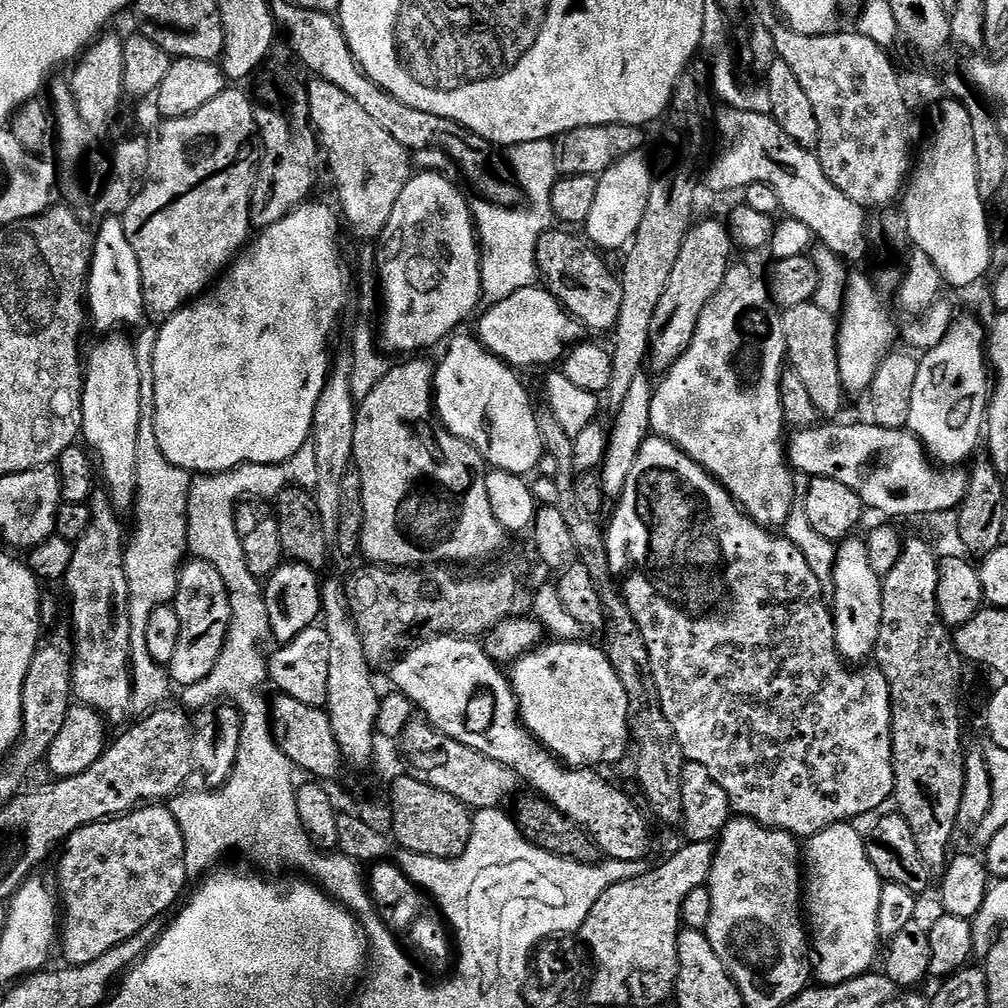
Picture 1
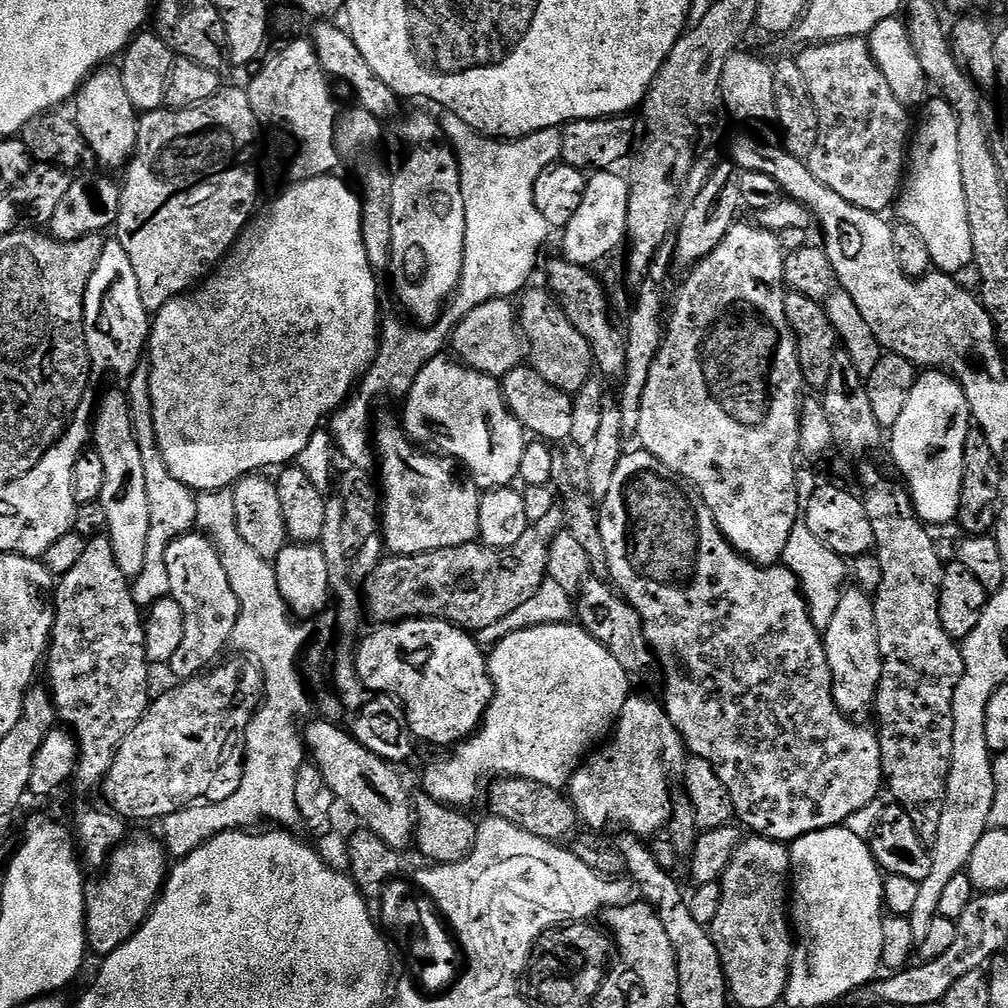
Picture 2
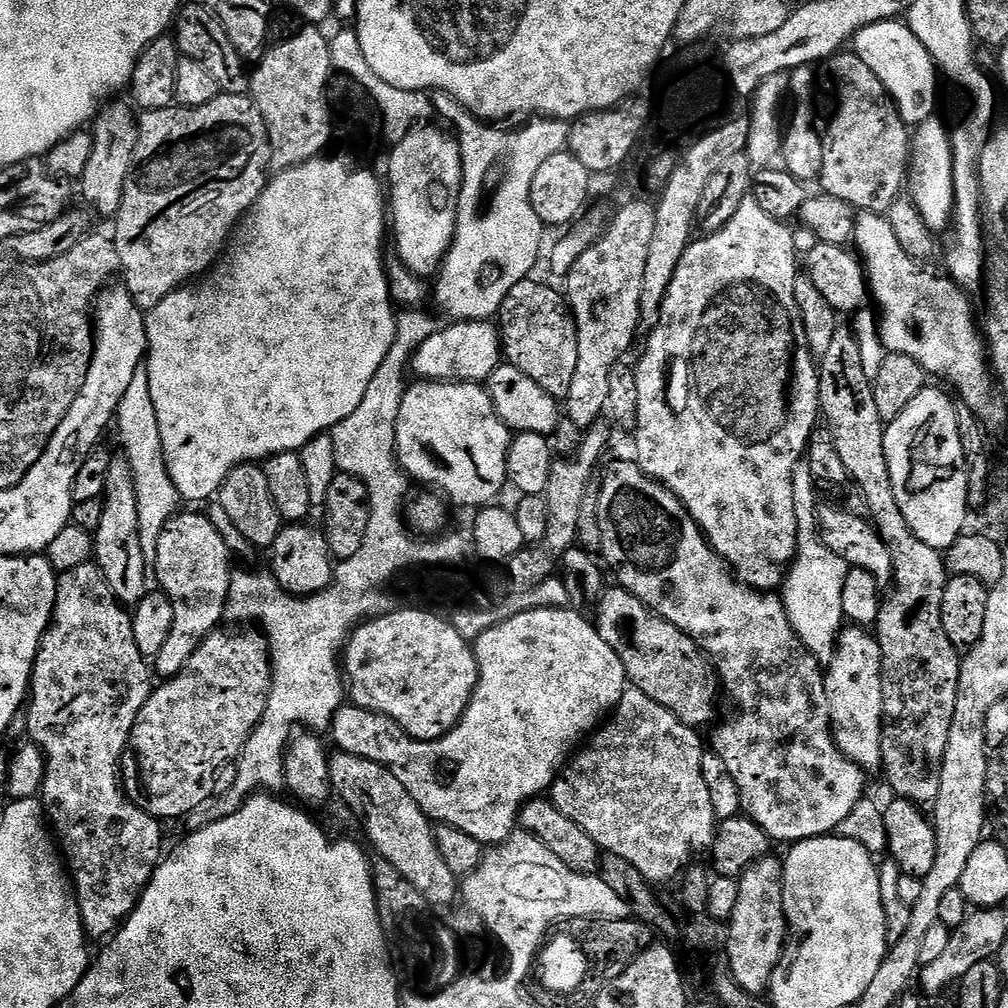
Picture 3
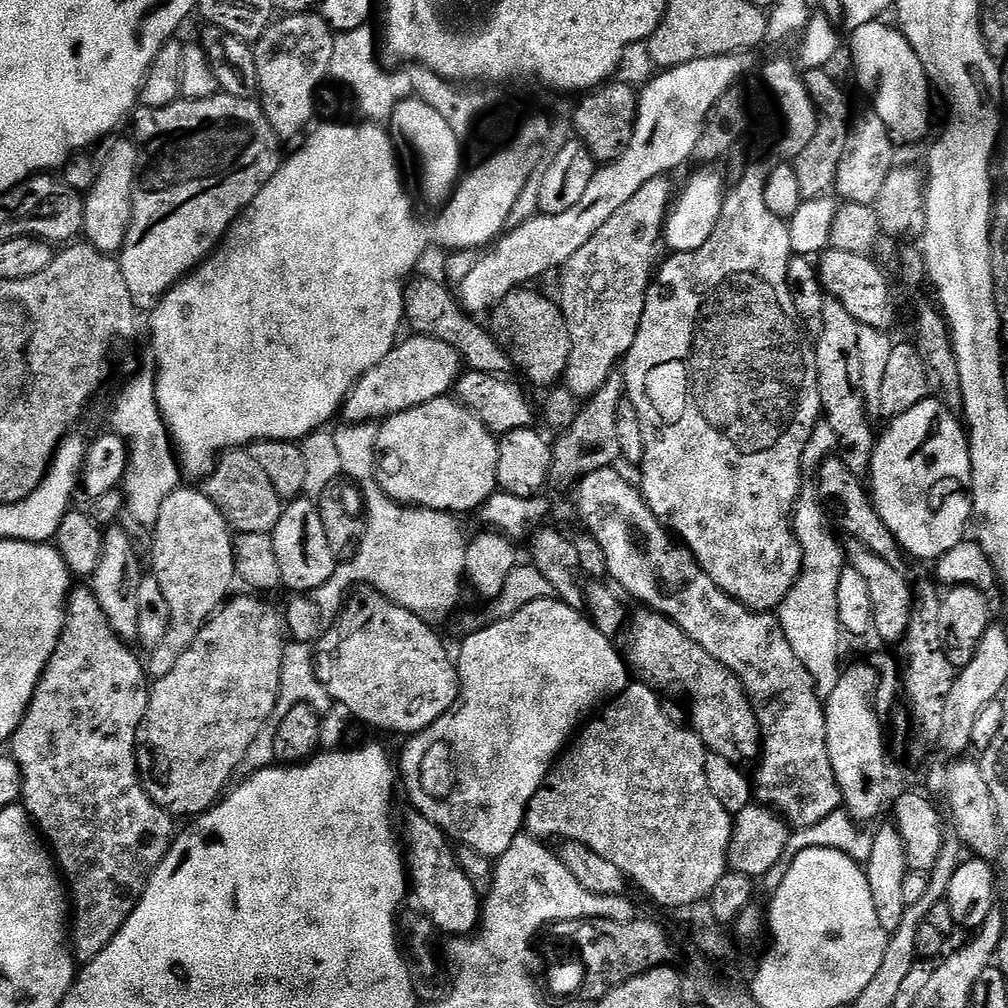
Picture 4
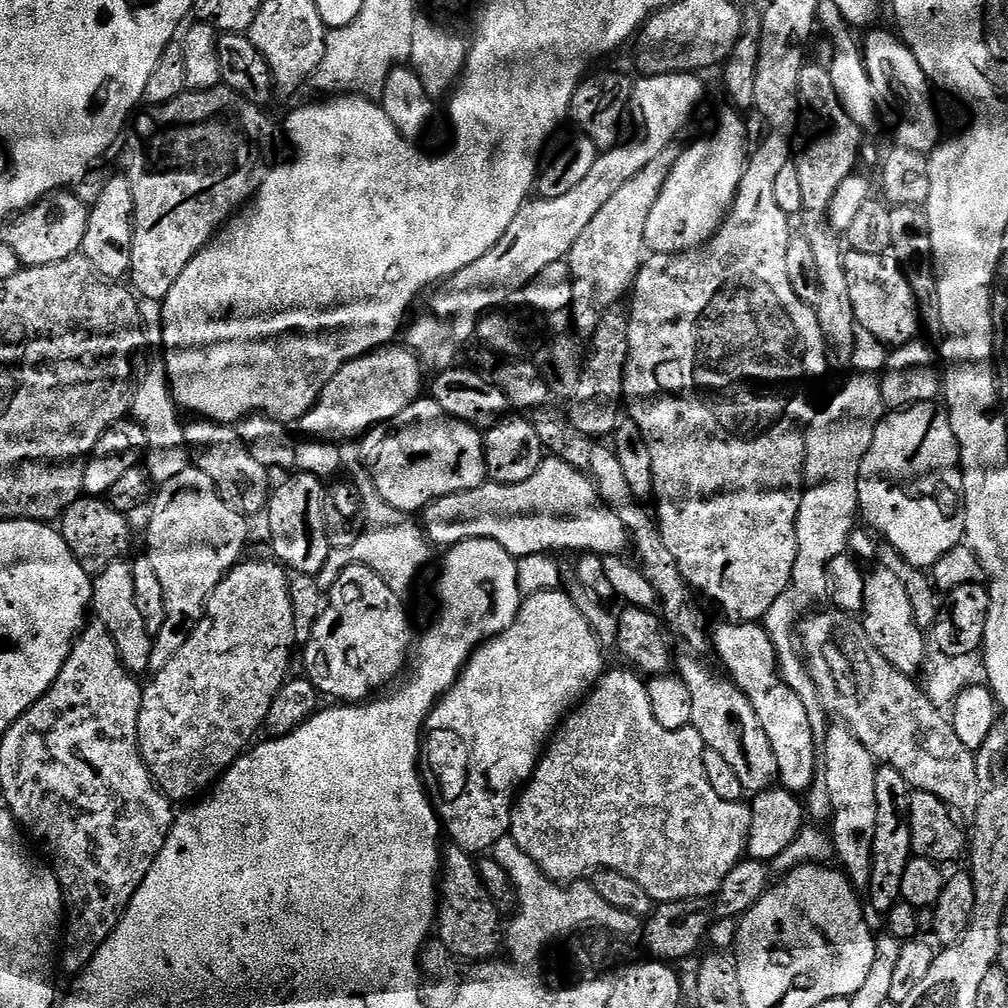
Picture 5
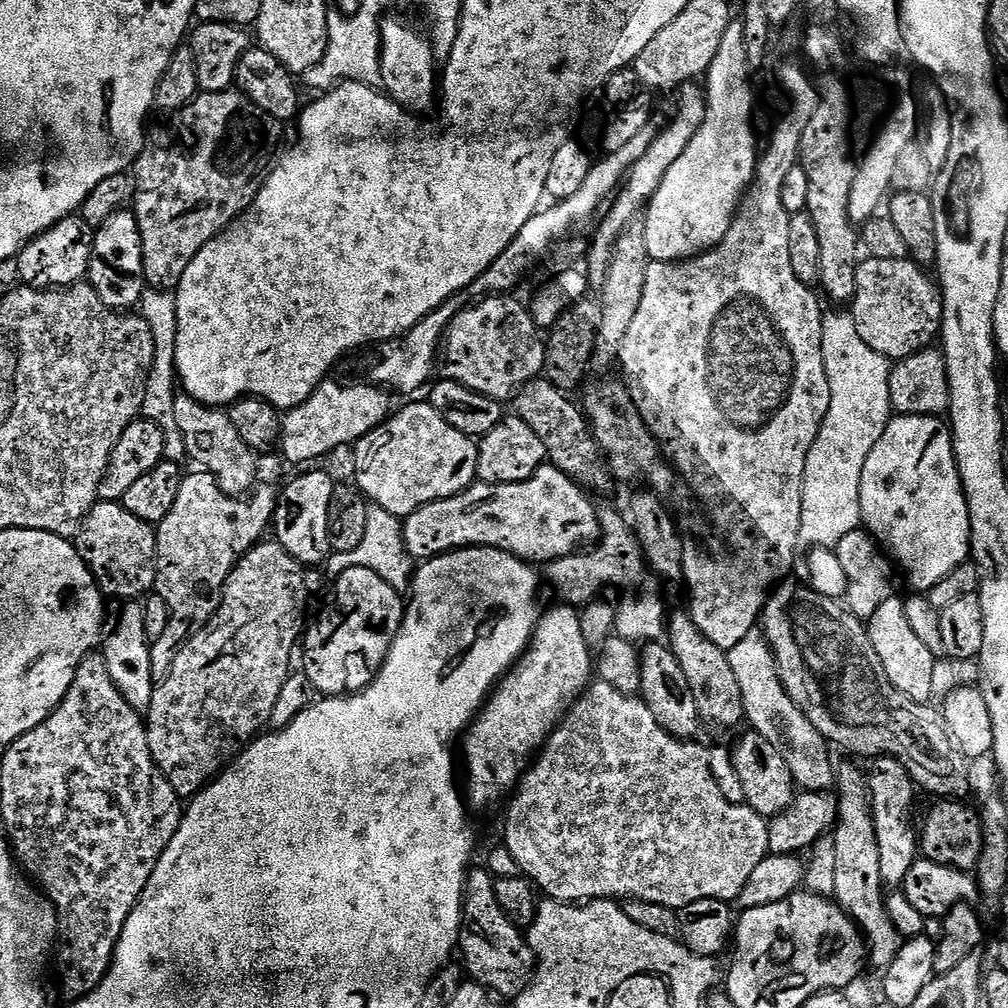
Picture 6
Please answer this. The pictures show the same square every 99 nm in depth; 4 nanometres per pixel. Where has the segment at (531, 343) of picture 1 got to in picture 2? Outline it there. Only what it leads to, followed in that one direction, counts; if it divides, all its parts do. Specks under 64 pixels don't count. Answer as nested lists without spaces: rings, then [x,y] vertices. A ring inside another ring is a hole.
[[[491,300],[478,306],[478,310],[470,310],[470,314],[466,314],[466,318],[452,331],[450,348],[456,351],[454,356],[459,363],[487,376],[503,378],[510,374],[510,370],[521,367],[526,356],[526,343],[513,301]]]

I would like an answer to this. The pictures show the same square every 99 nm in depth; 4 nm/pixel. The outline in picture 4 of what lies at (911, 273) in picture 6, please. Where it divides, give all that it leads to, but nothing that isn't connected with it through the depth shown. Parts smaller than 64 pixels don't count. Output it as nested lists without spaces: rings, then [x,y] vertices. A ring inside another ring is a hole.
[[[829,247],[819,257],[818,271],[825,293],[831,299],[842,302],[842,306],[854,314],[860,325],[887,333],[896,324],[896,304],[892,301],[892,288],[888,285],[887,274],[872,259],[871,255],[846,254],[846,250]]]

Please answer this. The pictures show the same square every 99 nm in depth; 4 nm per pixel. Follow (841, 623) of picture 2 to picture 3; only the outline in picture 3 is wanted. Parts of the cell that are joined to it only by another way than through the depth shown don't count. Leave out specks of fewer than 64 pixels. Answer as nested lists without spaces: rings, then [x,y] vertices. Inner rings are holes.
[[[847,625],[836,640],[834,658],[824,672],[824,697],[828,703],[828,718],[832,737],[846,759],[852,760],[865,773],[879,773],[882,768],[882,650],[875,635],[867,627]]]

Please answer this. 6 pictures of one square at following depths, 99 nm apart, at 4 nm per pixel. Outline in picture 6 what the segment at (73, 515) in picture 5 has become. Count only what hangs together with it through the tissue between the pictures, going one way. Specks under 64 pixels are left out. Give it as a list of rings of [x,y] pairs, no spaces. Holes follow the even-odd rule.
[[[97,502],[84,516],[77,529],[76,553],[86,562],[105,597],[117,596],[123,602],[147,597],[156,587],[156,529],[134,518],[120,502]]]

